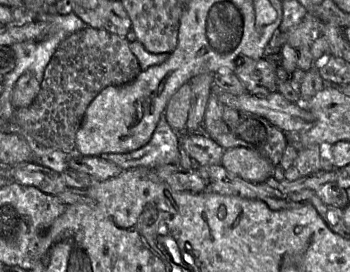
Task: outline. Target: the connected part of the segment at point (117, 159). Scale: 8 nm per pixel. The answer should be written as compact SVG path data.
M162 114L150 141L141 148L128 153L100 155L122 170L135 167L156 167L168 164L179 165L181 136L175 132Z

